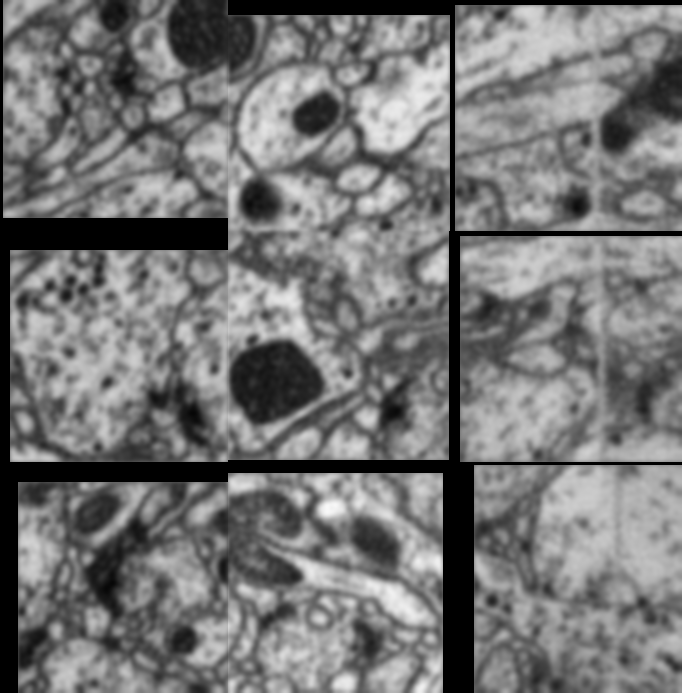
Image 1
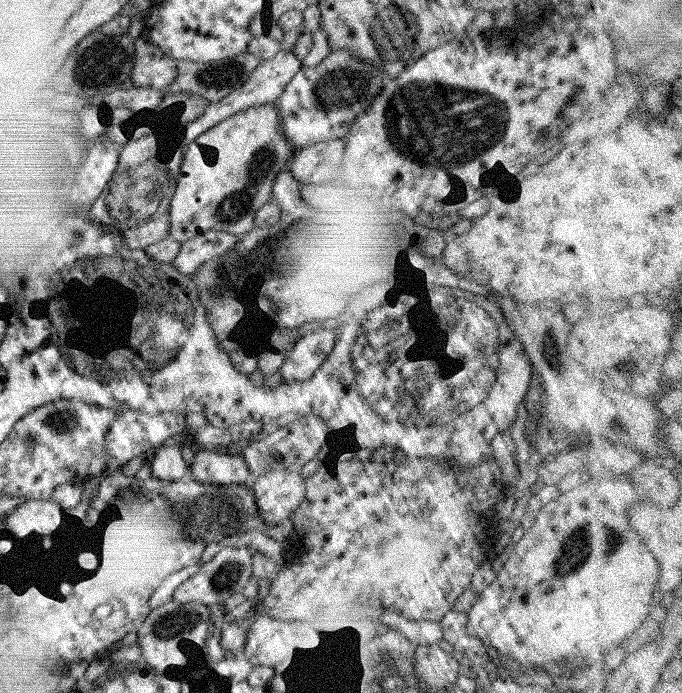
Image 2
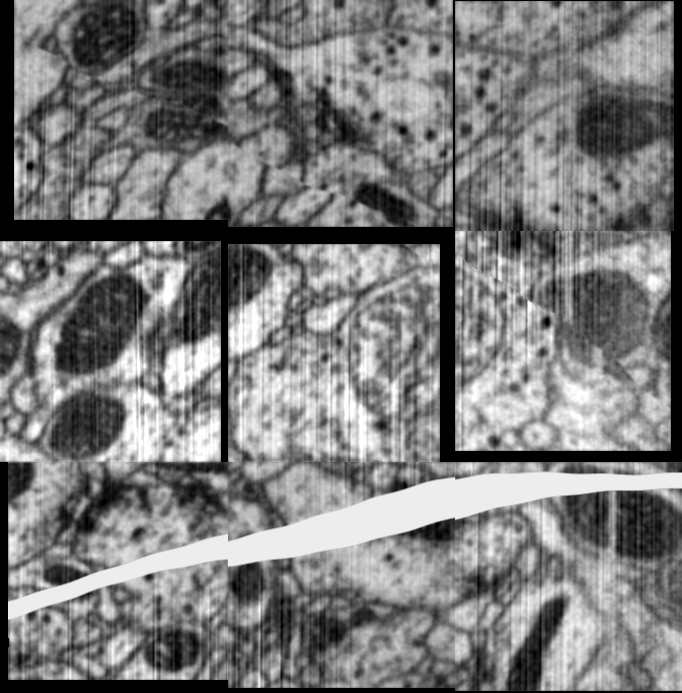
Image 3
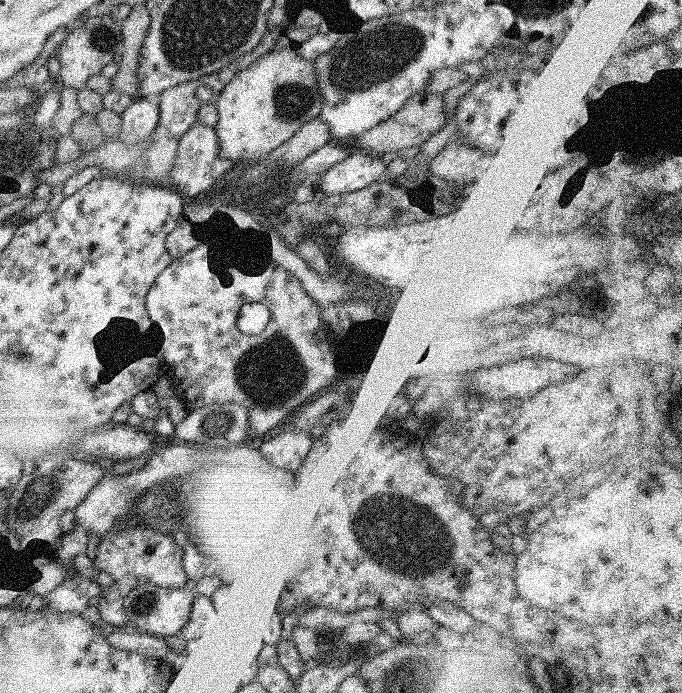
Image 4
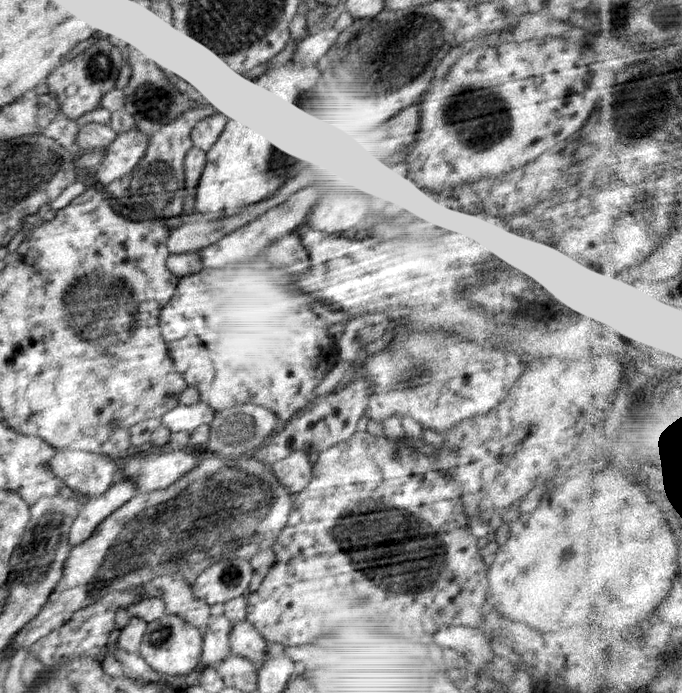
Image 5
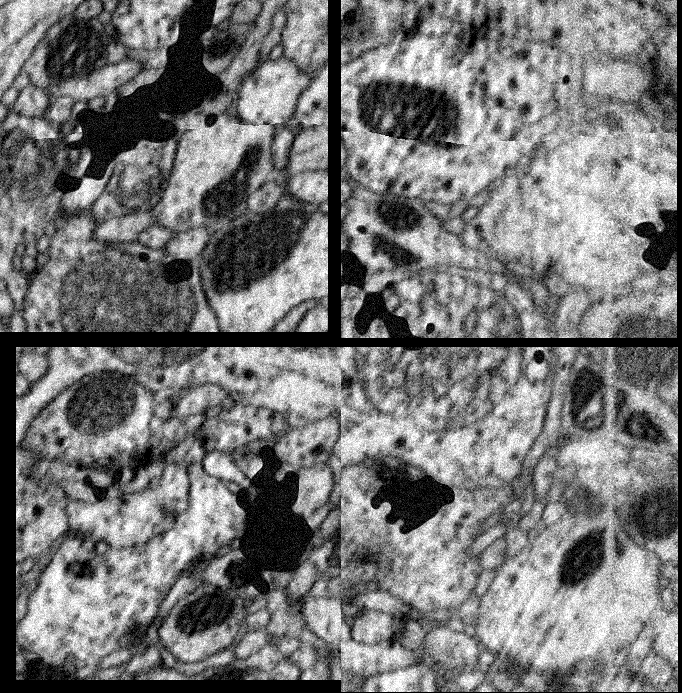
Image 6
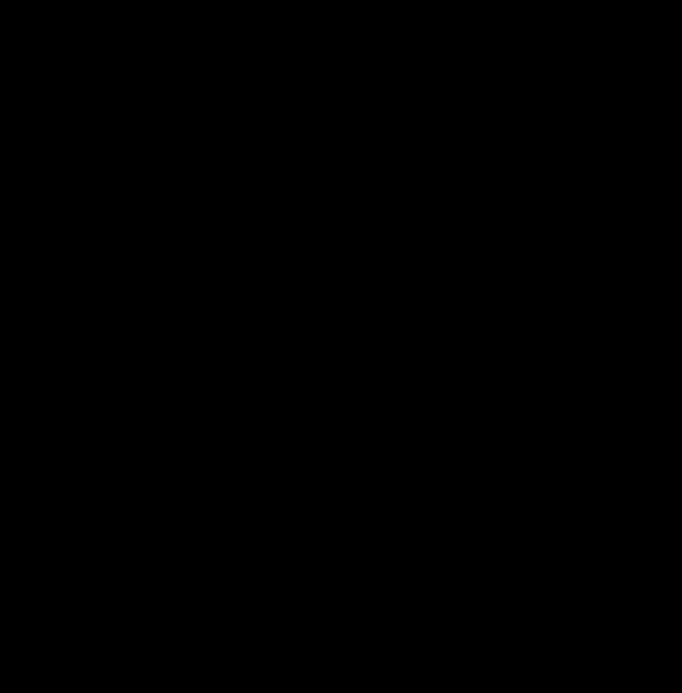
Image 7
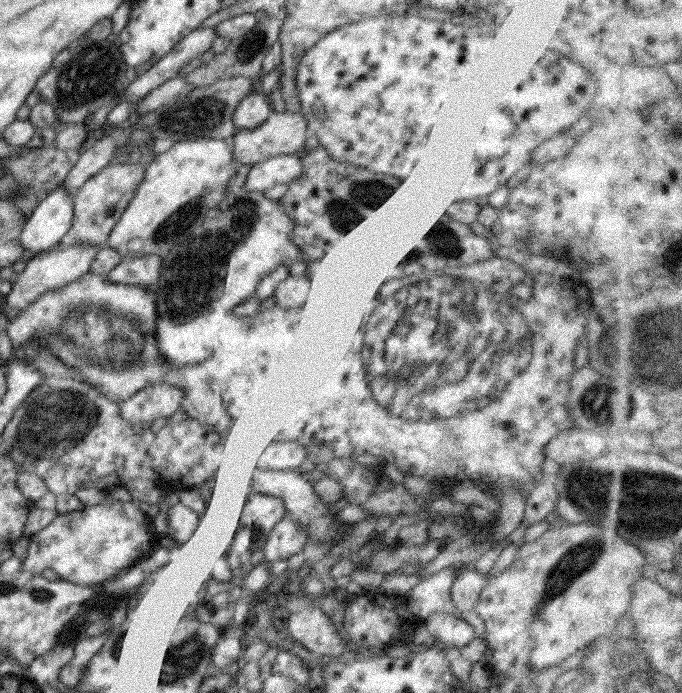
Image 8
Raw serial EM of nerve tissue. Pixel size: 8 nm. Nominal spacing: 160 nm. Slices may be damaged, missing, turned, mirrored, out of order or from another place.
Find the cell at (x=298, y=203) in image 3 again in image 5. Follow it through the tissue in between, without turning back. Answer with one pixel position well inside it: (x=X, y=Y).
(x=339, y=211)

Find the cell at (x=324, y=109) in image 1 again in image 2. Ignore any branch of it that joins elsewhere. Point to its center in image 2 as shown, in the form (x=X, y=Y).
(x=228, y=175)

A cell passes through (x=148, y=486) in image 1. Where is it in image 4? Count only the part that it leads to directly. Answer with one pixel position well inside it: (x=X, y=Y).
(x=50, y=485)

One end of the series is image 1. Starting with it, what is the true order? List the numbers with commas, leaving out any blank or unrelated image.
1, 4, 5, 2, 6, 8, 3

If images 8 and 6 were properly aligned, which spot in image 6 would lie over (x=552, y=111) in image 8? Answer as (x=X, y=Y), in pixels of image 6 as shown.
(x=508, y=108)

